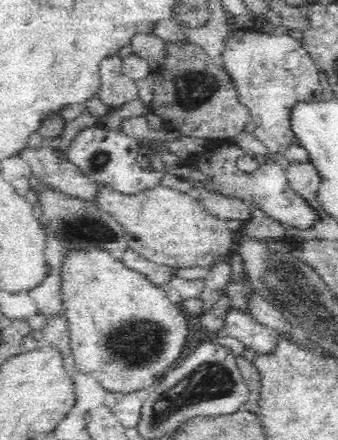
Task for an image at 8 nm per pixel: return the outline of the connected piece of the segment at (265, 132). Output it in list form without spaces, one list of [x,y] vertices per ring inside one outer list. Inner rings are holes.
[[[241,30],[226,40],[220,60],[220,65],[234,80],[240,103],[249,109],[250,121],[256,125],[254,136],[266,146],[271,156],[285,154],[296,139],[292,130],[294,106],[315,105],[322,101],[322,85],[314,61],[308,55],[298,57],[298,53],[302,53],[300,42],[288,34],[275,36],[260,30]],[[290,77],[298,79],[294,81]]]

